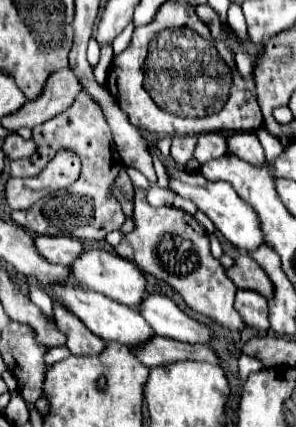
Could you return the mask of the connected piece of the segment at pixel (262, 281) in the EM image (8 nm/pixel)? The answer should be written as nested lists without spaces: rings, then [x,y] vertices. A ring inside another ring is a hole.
[[[249,255],[237,257],[235,265],[227,273],[229,273],[229,279],[239,289],[251,289],[251,291],[261,293],[265,299],[273,299],[273,293],[275,293],[273,281]]]

